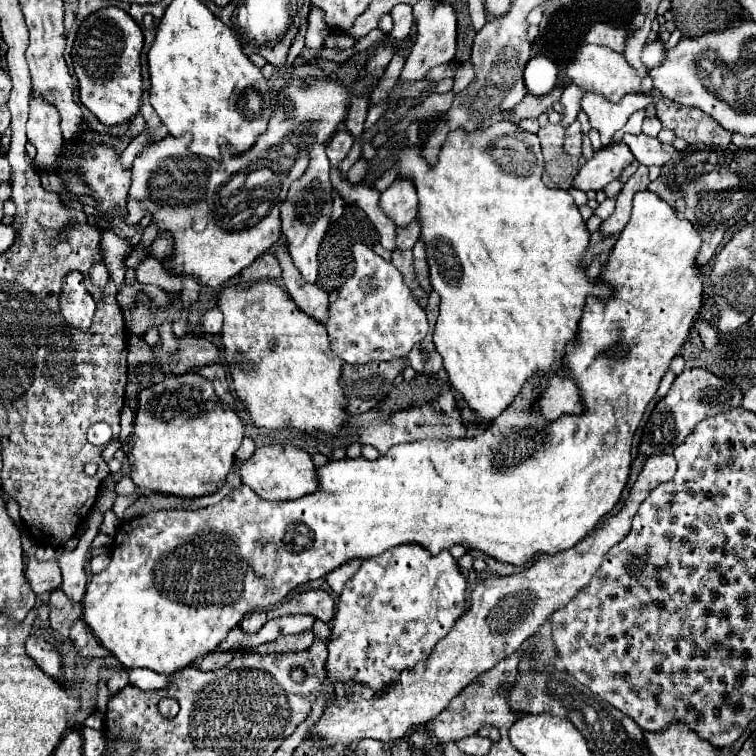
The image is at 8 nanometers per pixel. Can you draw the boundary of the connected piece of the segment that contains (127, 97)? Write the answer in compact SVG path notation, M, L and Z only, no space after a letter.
M107 7L81 23L71 51L75 75L79 79L79 99L101 123L121 125L137 115L143 95L141 49L141 27L123 9Z

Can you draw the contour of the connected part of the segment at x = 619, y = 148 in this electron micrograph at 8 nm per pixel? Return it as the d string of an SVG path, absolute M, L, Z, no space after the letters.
M625 143L611 145L607 149L595 151L593 159L589 159L577 173L573 187L581 191L599 191L613 179L621 175L621 171L633 161L633 153Z

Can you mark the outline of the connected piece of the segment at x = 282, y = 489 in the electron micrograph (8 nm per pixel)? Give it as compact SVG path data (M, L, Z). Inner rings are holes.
M273 443L273 445L257 447L251 459L241 463L239 475L243 483L247 483L257 495L261 495L267 501L299 499L305 493L313 493L317 489L317 475L315 475L315 465L311 461L311 455L293 445Z

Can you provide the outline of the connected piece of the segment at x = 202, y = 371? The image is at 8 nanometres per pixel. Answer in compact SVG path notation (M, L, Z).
M213 363L213 365L203 365L203 367L195 367L193 369L195 373L199 373L201 377L209 379L213 385L215 385L215 391L217 395L227 403L227 405L233 405L233 395L229 393L227 389L227 379L225 379L225 369L219 365L219 363Z

